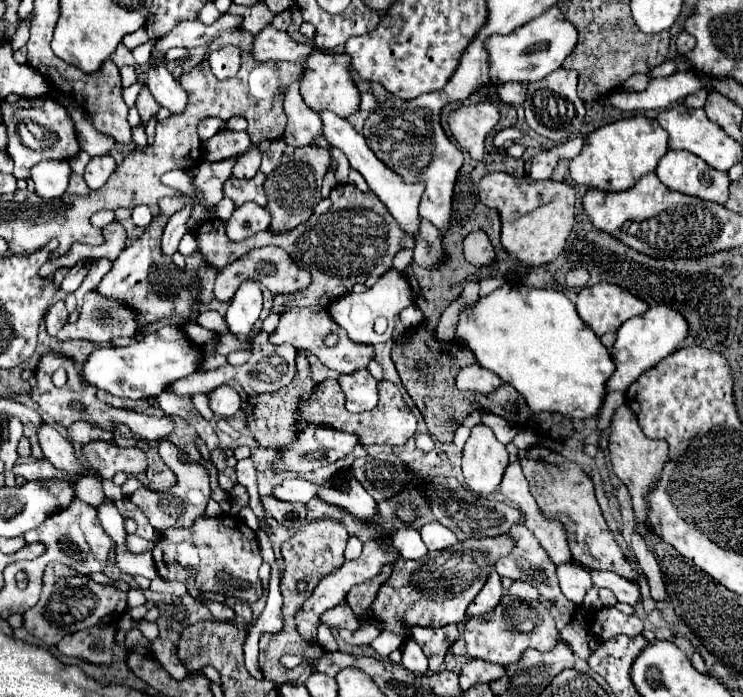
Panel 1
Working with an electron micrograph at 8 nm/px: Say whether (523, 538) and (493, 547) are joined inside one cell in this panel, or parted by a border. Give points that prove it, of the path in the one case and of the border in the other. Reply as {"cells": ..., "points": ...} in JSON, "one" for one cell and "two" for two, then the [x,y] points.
{"cells":"two","points":[[494,570],[495,561],[498,560],[498,558],[503,558],[504,556],[507,556],[511,552],[511,549],[513,548],[513,540],[506,533]]}

